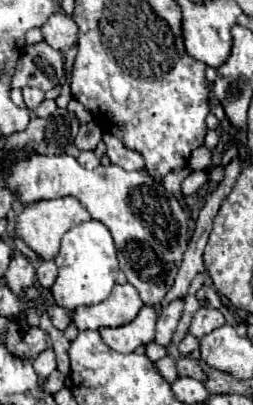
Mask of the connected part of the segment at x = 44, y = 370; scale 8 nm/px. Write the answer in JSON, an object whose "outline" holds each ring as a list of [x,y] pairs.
{"outline":[[[52,350],[42,352],[42,354],[34,360],[34,370],[38,372],[40,380],[44,380],[44,384],[46,384],[46,386],[48,386],[48,380],[50,380],[50,382],[54,380],[54,378],[50,378],[50,374],[56,370],[56,360],[54,360]]]}

